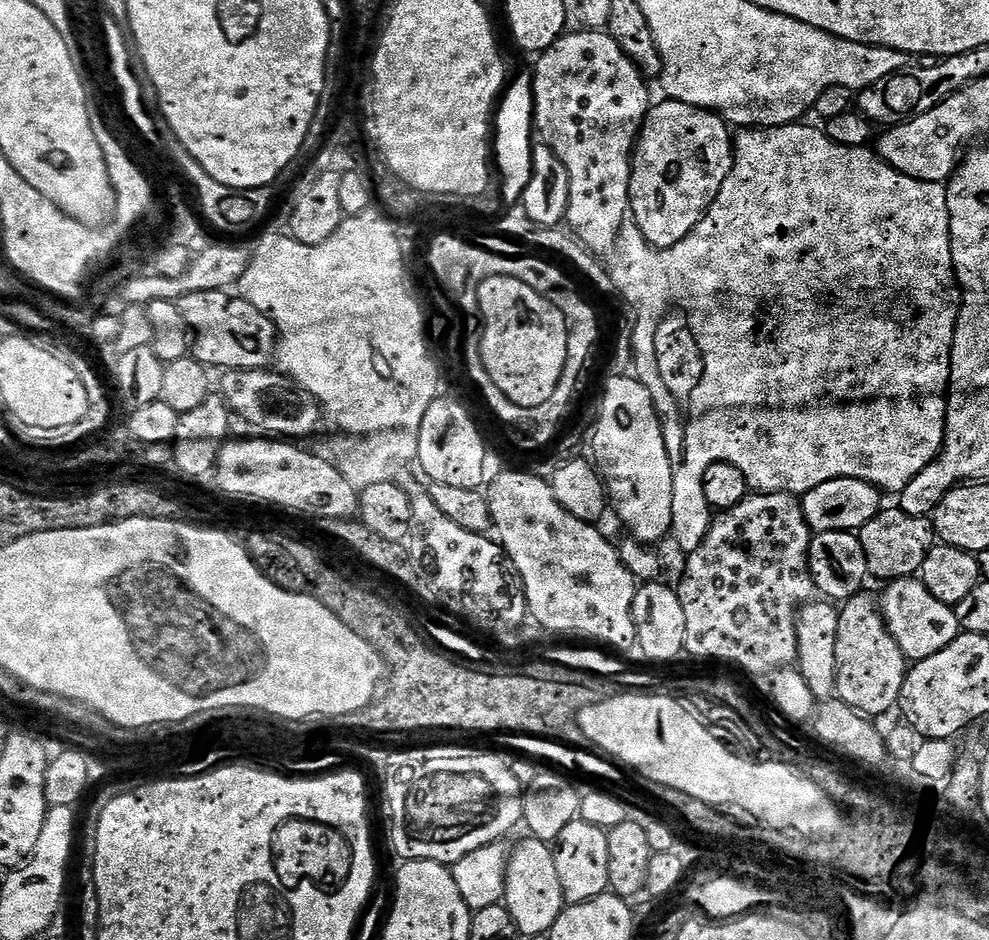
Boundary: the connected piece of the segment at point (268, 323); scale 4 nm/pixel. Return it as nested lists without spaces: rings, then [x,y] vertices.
[[[195,292],[179,300],[182,322],[190,333],[191,355],[209,369],[254,372],[273,363],[277,337],[272,321],[239,295],[223,292]]]

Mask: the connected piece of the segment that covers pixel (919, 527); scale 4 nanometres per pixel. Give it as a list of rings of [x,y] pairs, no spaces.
[[[898,506],[885,507],[866,526],[858,529],[862,550],[866,554],[868,575],[873,581],[906,580],[915,577],[920,571],[926,554],[937,543],[935,527],[927,516],[911,516]]]

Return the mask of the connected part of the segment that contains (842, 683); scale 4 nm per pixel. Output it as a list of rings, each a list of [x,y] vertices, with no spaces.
[[[868,594],[852,596],[850,599],[843,601],[840,608],[840,617],[838,618],[838,646],[836,647],[836,696],[844,704],[849,704],[856,712],[861,713],[869,718],[877,718],[883,712],[888,712],[891,708],[895,709],[900,703],[900,691],[902,690],[902,682],[904,674],[910,667],[909,661],[904,659],[902,650],[898,646],[898,642],[894,642],[894,638],[888,633],[888,628],[884,625],[884,617],[881,616],[880,610],[875,599],[871,600]]]

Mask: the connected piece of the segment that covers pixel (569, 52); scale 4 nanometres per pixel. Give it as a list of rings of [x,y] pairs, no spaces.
[[[604,30],[569,31],[554,42],[546,51],[539,53],[536,73],[531,73],[532,102],[535,108],[534,128],[539,139],[566,166],[570,180],[570,196],[567,227],[571,235],[587,251],[593,254],[611,253],[620,237],[620,229],[629,215],[628,195],[630,194],[630,174],[632,173],[632,150],[640,127],[648,117],[649,81],[640,68],[629,58]]]

